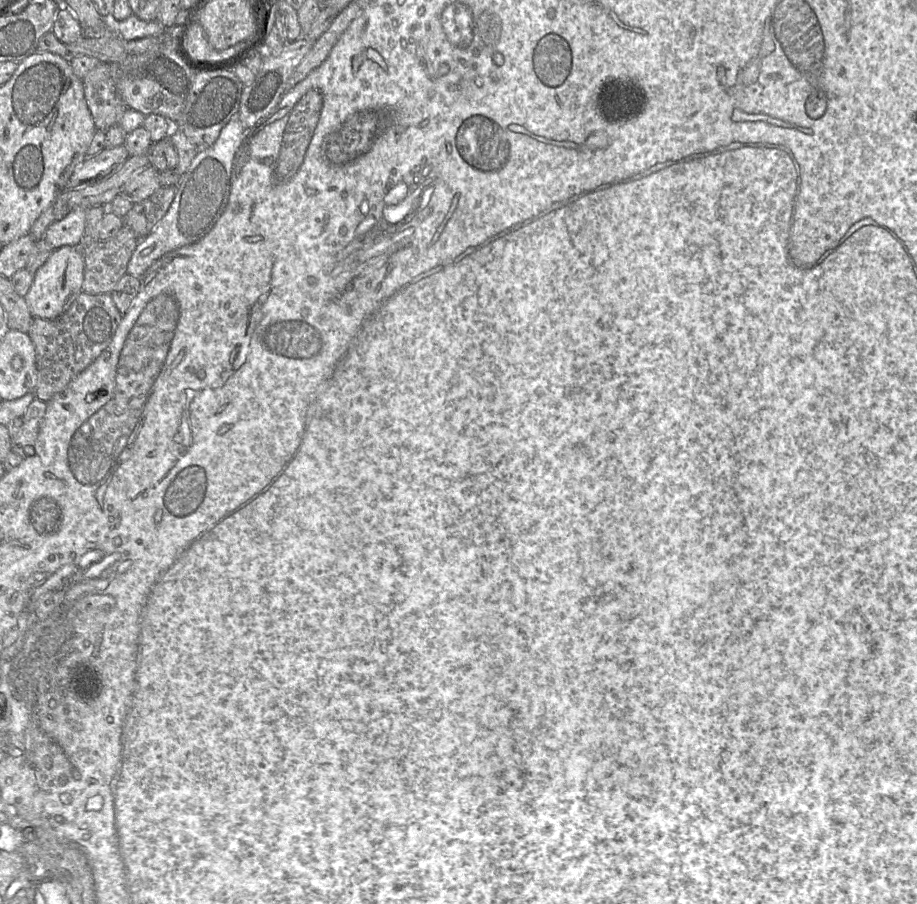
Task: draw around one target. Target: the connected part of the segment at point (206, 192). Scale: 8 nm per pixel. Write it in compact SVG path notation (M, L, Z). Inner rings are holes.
M233 116L222 128L217 140L210 147L198 151L187 171L181 176L167 213L149 235L139 240L127 266L129 275L140 279L160 257L199 241L214 227L227 206L231 193L234 158L245 134L246 130L238 116Z

